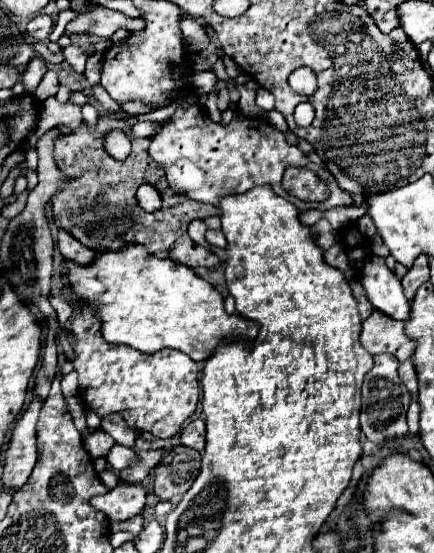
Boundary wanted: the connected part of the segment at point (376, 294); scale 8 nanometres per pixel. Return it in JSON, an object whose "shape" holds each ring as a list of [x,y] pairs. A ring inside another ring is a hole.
{"shape":[[[369,257],[359,281],[363,283],[367,299],[377,311],[391,319],[407,321],[411,303],[405,299],[401,281],[389,271],[385,259]]]}

